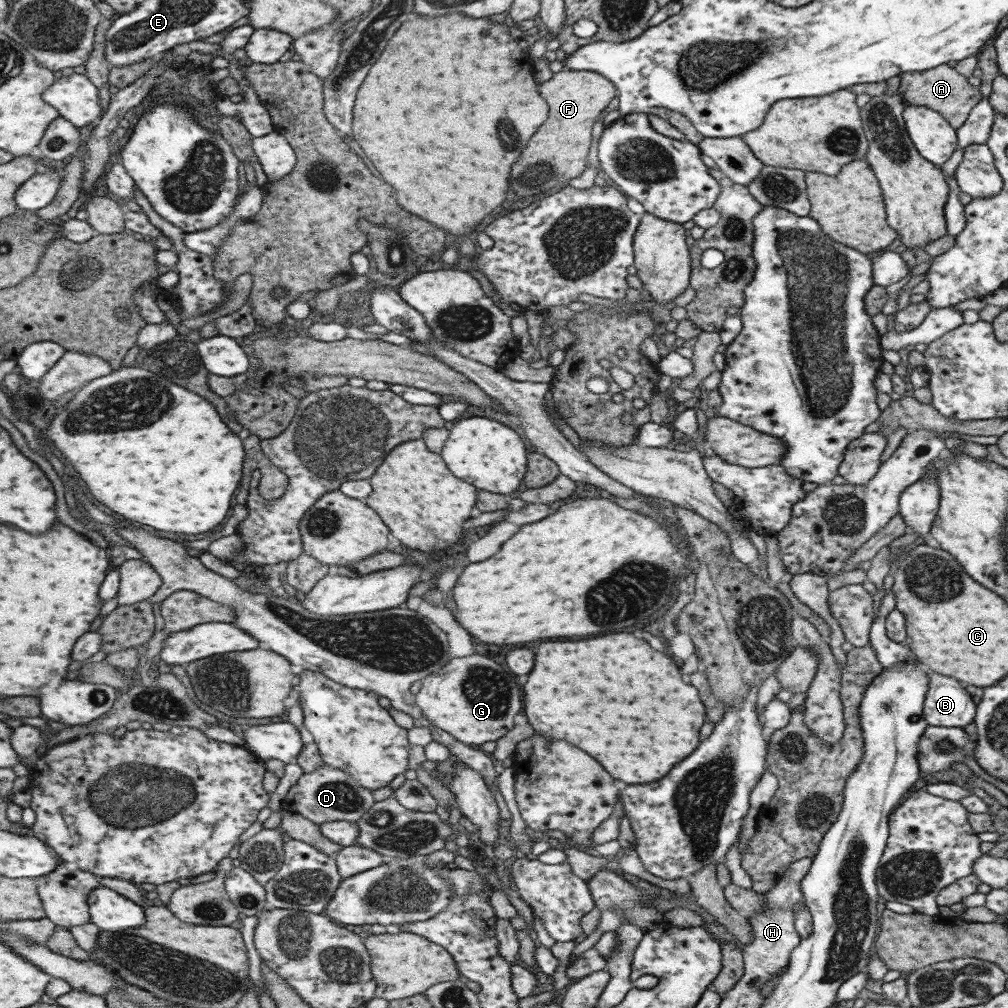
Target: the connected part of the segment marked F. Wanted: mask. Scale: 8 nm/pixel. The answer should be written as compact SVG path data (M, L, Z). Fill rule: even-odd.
M561 70L553 73L551 78L537 84L538 93L548 106L548 118L537 128L519 154L517 162L513 162L509 172L509 192L517 194L518 198L533 196L545 192L557 184L566 184L571 178L577 178L586 168L587 151L591 146L591 126L595 118L605 112L609 100L616 95L616 88L604 76L590 70Z

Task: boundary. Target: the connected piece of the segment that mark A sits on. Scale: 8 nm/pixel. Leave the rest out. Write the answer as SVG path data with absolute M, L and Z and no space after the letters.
M946 64L923 71L901 73L897 94L902 96L902 102L906 105L925 106L929 110L938 112L954 129L963 124L969 111L982 98L980 91L967 83L967 78Z

